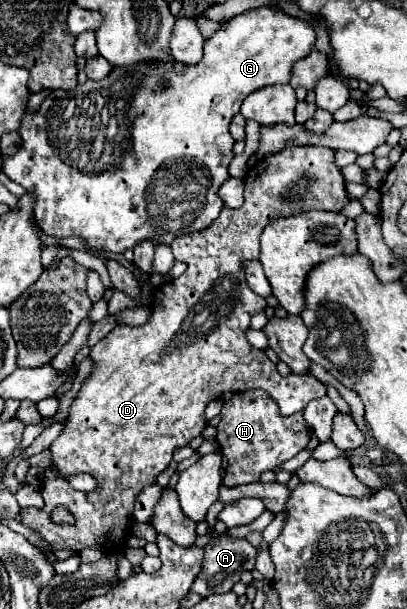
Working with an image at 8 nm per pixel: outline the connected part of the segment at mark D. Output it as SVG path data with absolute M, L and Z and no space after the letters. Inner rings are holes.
M288 146L274 156L258 160L250 168L250 172L246 174L244 204L240 208L224 208L220 216L210 224L210 228L204 228L198 234L178 236L178 240L174 240L170 248L176 260L188 264L186 272L176 280L164 282L156 290L156 306L146 324L116 326L96 346L90 348L90 360L94 368L82 382L76 398L72 400L60 436L50 446L52 464L58 470L58 478L42 480L40 494L44 498L44 508L22 508L22 524L42 536L52 550L66 548L80 552L90 546L100 546L104 550L118 548L130 536L130 516L136 496L146 486L152 486L158 474L170 466L176 448L186 446L192 438L202 434L206 426L204 406L210 400L216 400L226 392L262 388L276 400L282 416L290 416L304 410L310 400L322 398L326 394L322 382L318 382L312 375L280 376L276 364L268 360L264 350L256 350L246 340L244 330L250 328L250 318L266 308L266 300L254 294L246 284L242 260L258 260L260 234L272 218L292 216L308 210L340 212L346 202L348 196L344 188L344 176L334 164L332 148ZM82 472L94 476L98 482L98 488L90 494L74 490L68 482L70 476ZM56 506L66 506L76 518L76 524L54 524L50 520L50 512Z

